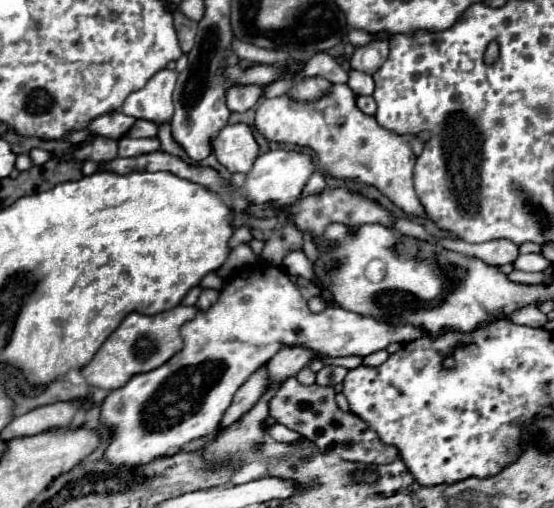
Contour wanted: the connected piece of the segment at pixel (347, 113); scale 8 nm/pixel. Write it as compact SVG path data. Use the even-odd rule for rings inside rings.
M334 84L318 102L296 102L286 96L268 98L258 106L254 126L270 142L296 144L314 150L322 174L376 186L408 216L426 218L424 206L412 184L416 156L410 144L402 136L378 126L376 118L362 114L354 102L354 92L346 84Z

